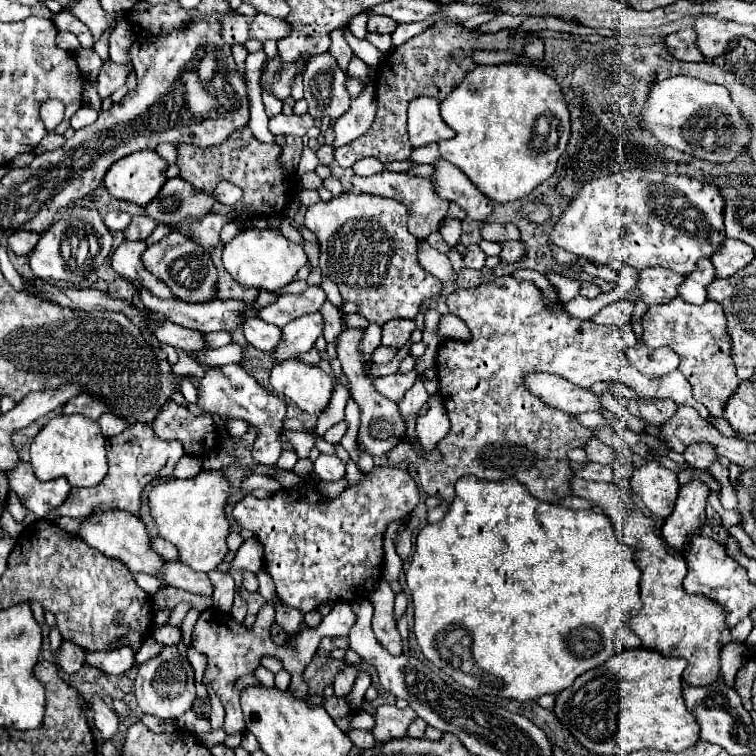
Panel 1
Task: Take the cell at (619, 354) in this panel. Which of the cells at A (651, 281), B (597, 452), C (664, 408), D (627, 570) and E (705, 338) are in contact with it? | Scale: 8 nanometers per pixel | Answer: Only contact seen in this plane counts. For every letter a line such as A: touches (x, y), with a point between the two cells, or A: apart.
A: apart
B: touches (588, 441)
C: touches (667, 398)
D: touches (492, 480)
E: touches (692, 392)

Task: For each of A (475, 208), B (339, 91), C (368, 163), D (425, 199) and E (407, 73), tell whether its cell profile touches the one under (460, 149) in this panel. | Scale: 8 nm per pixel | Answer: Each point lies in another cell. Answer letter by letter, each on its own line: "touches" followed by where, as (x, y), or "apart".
A: touches (468, 178)
B: apart
C: apart
D: apart
E: touches (458, 84)

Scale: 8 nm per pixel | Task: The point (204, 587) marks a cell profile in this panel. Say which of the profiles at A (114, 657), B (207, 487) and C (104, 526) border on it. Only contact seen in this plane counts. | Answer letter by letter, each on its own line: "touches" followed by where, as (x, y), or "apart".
A: apart
B: touches (193, 568)
C: touches (162, 571)

